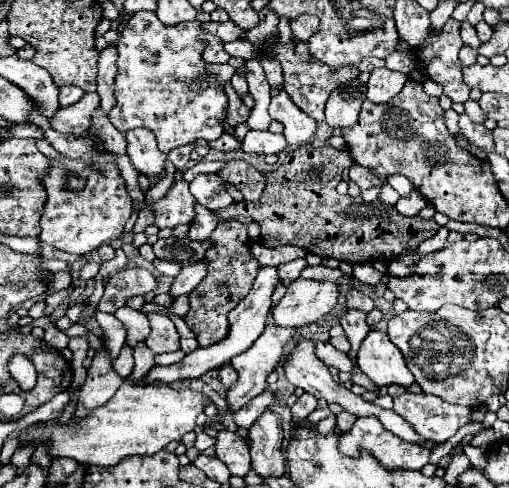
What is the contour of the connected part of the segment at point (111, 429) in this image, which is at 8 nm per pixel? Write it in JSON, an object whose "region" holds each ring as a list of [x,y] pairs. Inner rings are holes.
{"region":[[[123,383],[119,391],[109,399],[105,405],[95,407],[89,415],[79,423],[79,427],[69,425],[49,425],[29,431],[21,445],[29,445],[35,441],[39,447],[47,441],[47,453],[51,459],[73,459],[79,465],[97,465],[97,467],[115,467],[125,457],[133,455],[153,455],[165,449],[171,441],[181,441],[181,437],[195,427],[197,415],[209,399],[191,389],[171,389],[171,387],[157,387],[157,385],[137,385]]]}

